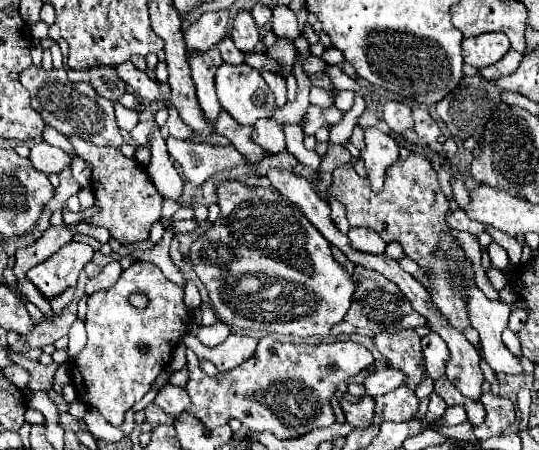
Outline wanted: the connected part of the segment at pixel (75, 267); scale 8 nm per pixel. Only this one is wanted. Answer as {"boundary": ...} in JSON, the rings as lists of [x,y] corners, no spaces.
{"boundary":[[[72,240],[66,246],[62,246],[58,254],[52,254],[44,262],[36,264],[28,272],[28,278],[50,300],[56,294],[64,292],[68,286],[76,284],[82,266],[90,262],[92,256],[94,256],[92,246]]]}

